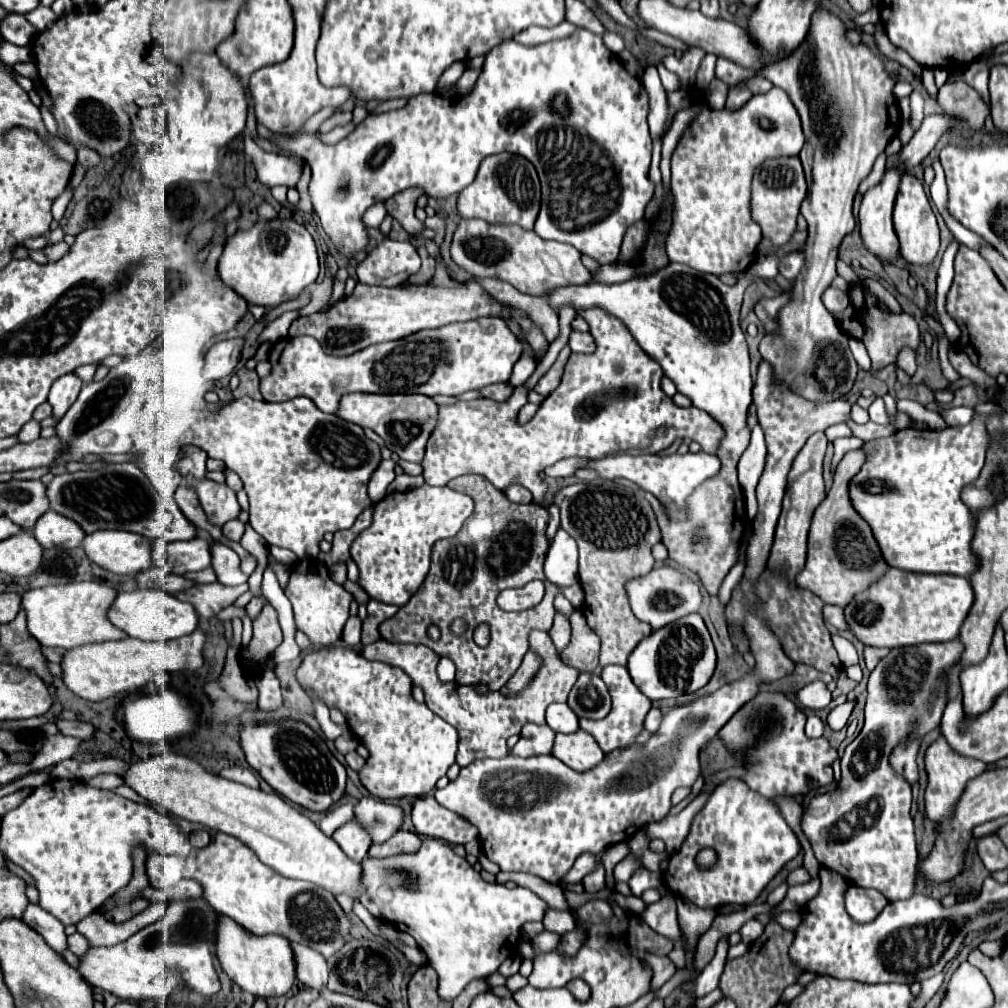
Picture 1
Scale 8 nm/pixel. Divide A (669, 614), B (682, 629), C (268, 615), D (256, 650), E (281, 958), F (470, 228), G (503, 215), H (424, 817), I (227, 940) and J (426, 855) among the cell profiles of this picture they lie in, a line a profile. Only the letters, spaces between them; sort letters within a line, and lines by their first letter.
A
B
C D
E I
F
G
H
J

